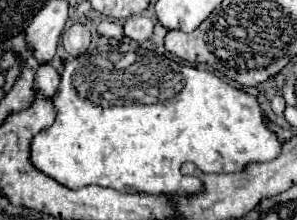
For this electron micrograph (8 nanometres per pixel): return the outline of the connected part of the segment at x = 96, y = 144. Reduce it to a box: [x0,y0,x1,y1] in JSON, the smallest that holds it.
[29,41,281,195]

